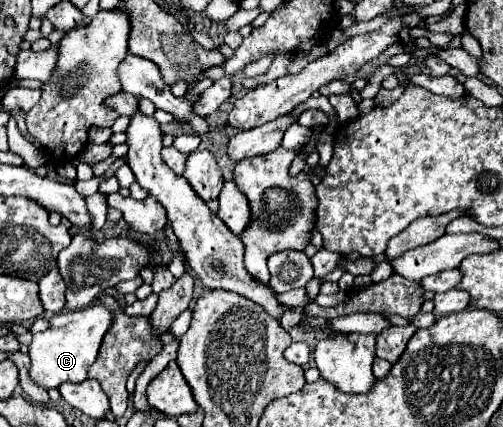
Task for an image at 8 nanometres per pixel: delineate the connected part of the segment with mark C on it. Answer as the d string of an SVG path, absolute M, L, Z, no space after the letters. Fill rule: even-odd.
M88 306L84 310L62 310L50 318L50 326L44 332L32 334L30 342L30 378L50 390L64 382L82 382L86 372L98 356L100 342L112 326L112 312L104 306Z

